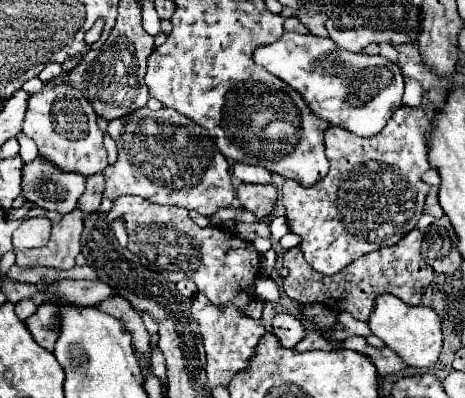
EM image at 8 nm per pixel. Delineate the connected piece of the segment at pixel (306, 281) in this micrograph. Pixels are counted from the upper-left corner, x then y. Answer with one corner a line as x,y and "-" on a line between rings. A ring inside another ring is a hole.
411,230
405,238
401,238
401,242
361,256
359,260
351,262
347,268
343,268
335,276
323,276
315,272
305,262
301,250
291,248
283,256
283,266
289,270
289,276
283,280
283,292
289,298
297,298
297,300
321,300
325,306
348,312
355,319
365,322
369,320
369,312
373,308
375,298
383,292
401,298
405,304
419,304
423,288
429,286
435,276
433,268
427,266
427,262
419,254
421,240
423,240
421,232
-
327,302
333,302
333,304
327,304

